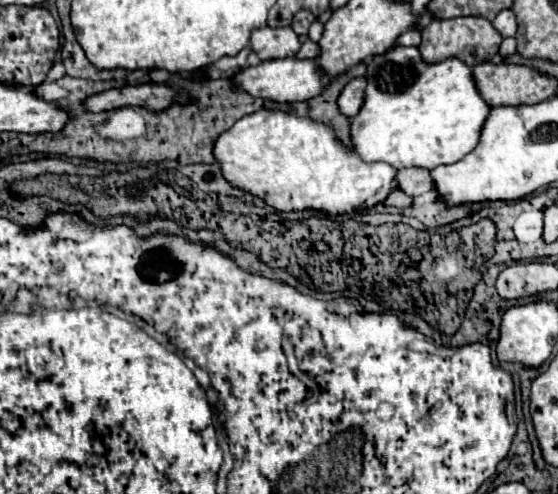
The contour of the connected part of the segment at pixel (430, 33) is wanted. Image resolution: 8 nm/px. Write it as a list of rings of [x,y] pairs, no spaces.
[[[466,16],[466,18],[450,18],[450,20],[432,20],[422,30],[422,44],[418,46],[418,50],[426,64],[436,64],[446,58],[458,58],[472,68],[480,62],[490,60],[498,52],[500,42],[502,42],[500,34],[496,34],[494,26],[486,18]]]

